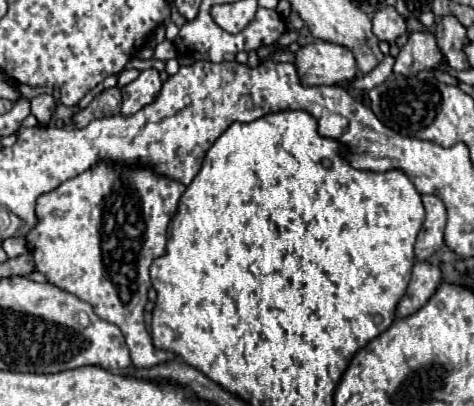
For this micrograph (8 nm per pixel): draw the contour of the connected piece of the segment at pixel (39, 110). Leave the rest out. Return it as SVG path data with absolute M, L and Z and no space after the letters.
M37 95L31 99L31 115L39 121L39 125L47 125L57 109L57 101L53 95Z

